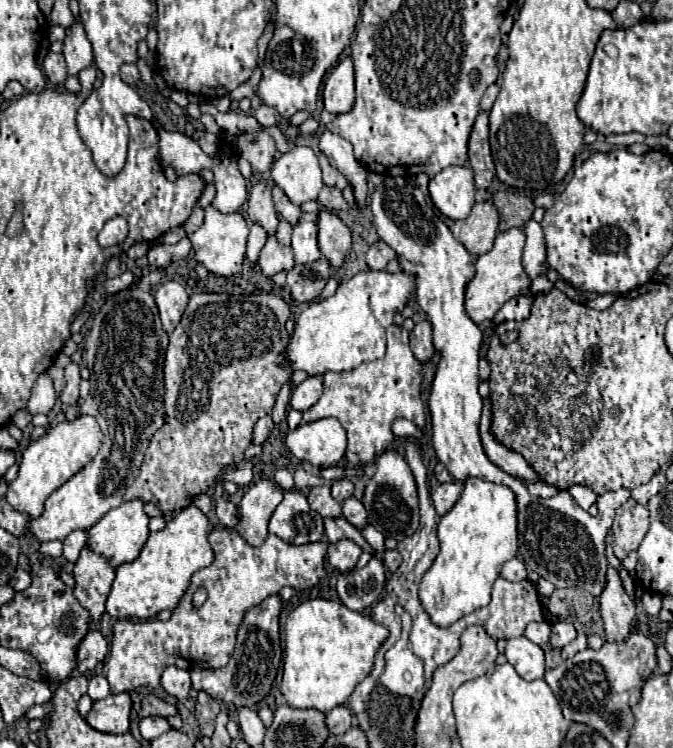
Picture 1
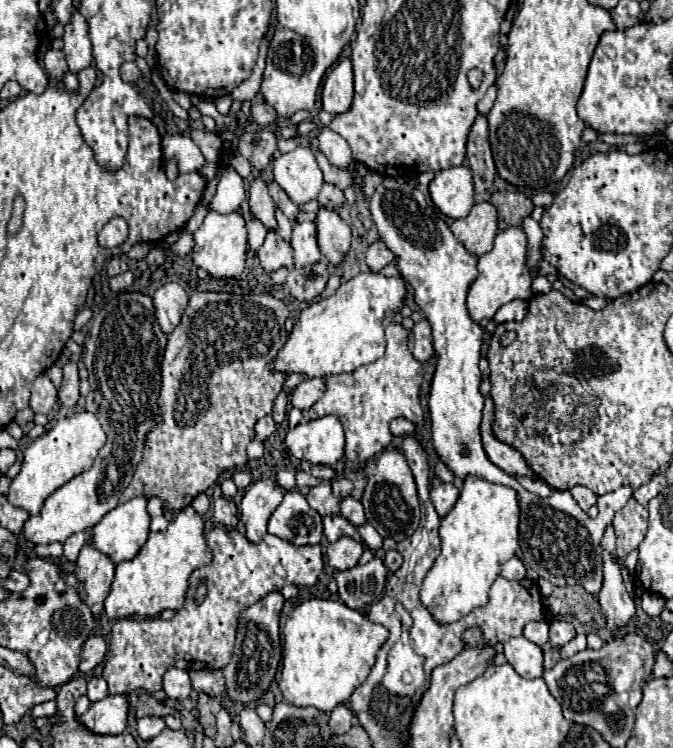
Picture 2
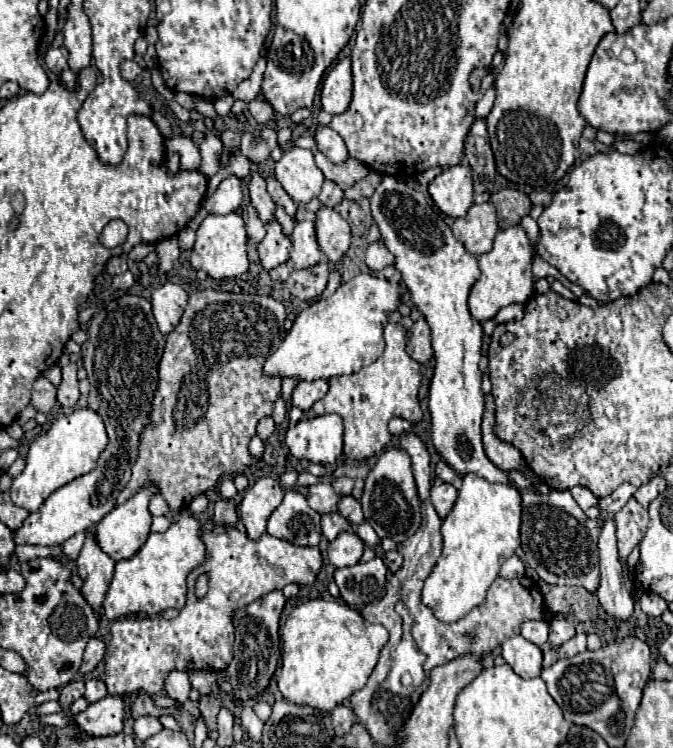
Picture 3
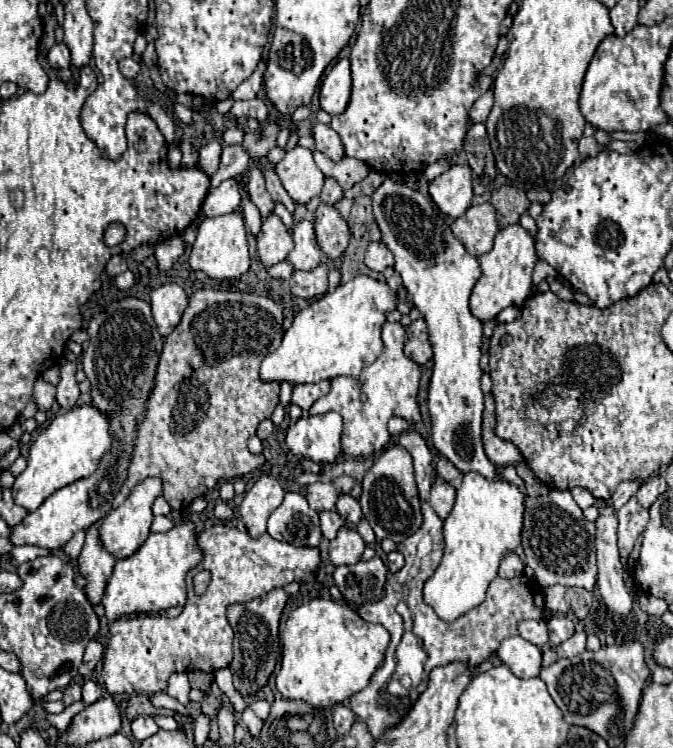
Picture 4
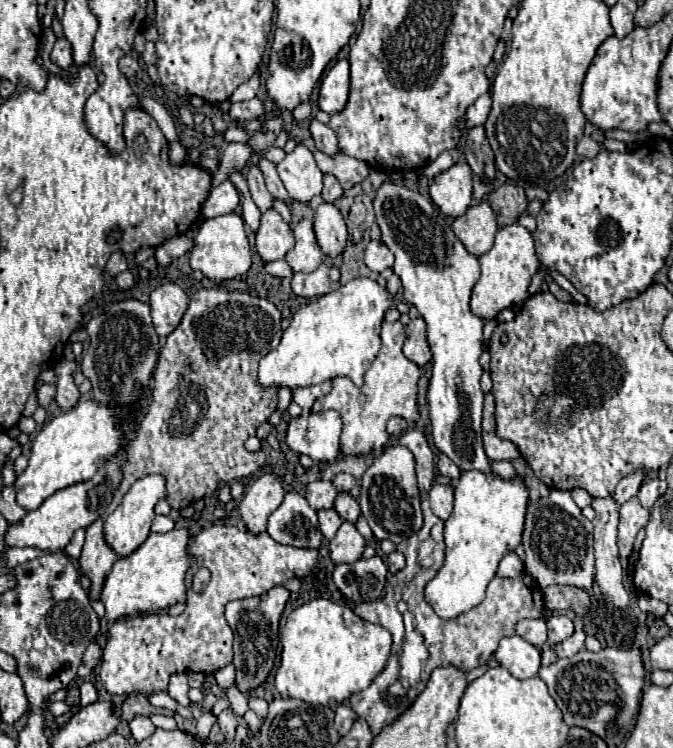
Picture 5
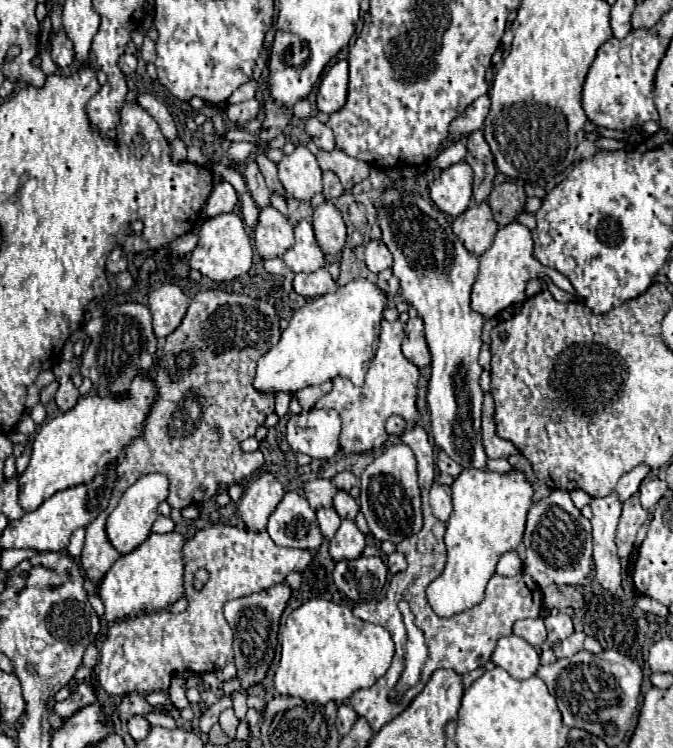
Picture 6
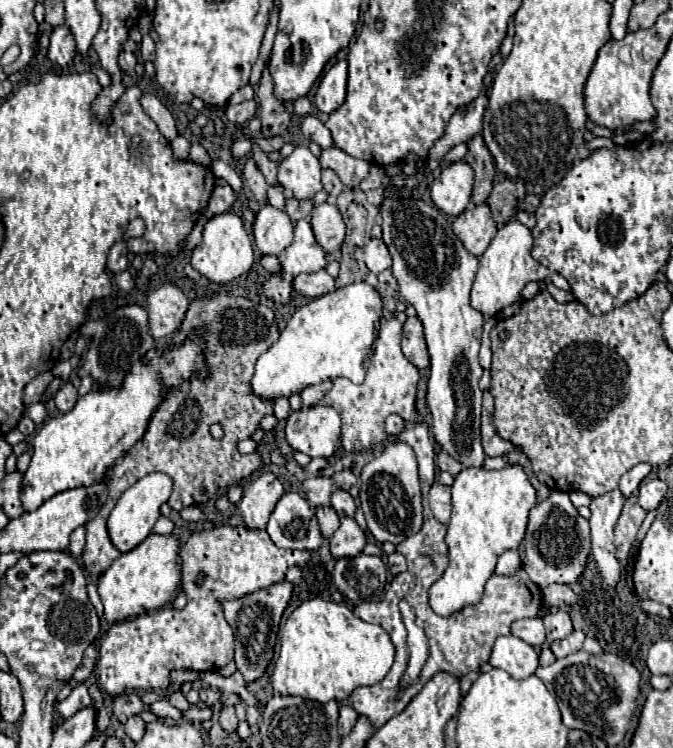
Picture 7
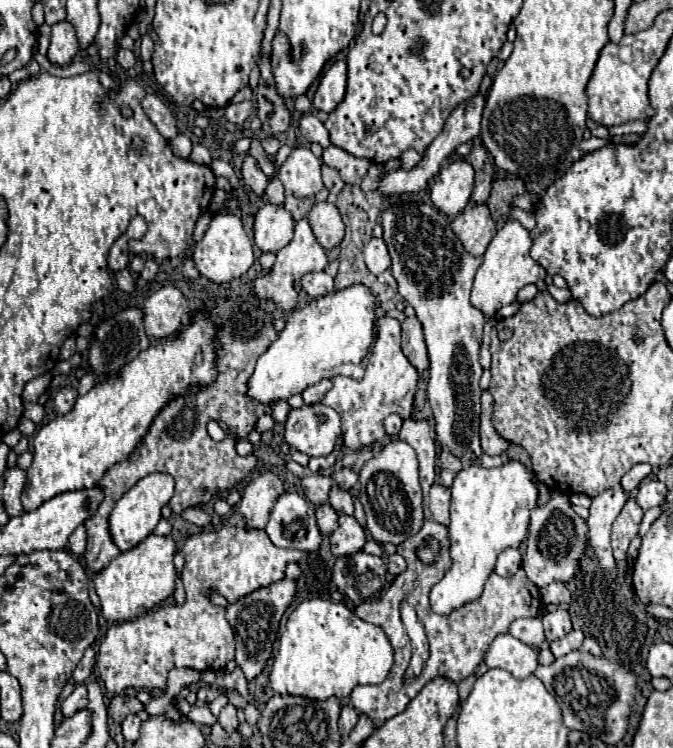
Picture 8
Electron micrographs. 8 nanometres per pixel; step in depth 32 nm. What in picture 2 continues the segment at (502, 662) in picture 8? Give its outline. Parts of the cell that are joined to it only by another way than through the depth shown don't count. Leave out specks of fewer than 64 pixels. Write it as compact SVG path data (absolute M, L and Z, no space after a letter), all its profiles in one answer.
M524 636L510 638L504 644L504 656L512 664L512 668L526 680L540 678L544 672L544 666L542 666L544 658L542 658L540 646L526 640Z

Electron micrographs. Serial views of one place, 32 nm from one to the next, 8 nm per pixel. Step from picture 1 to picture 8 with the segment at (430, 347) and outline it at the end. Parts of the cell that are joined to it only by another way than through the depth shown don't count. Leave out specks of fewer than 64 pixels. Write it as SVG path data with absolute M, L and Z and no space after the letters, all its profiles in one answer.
M416 316L406 317L401 323L402 351L421 374L429 368L429 358L421 323Z

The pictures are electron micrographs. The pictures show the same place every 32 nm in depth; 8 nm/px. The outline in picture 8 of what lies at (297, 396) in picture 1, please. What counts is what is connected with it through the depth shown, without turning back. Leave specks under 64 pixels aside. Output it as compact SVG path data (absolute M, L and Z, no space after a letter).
M322 380L314 386L308 386L304 392L302 392L302 398L304 398L304 404L310 406L310 404L316 404L324 398L324 394L328 392L328 388L332 388L332 382L330 380Z

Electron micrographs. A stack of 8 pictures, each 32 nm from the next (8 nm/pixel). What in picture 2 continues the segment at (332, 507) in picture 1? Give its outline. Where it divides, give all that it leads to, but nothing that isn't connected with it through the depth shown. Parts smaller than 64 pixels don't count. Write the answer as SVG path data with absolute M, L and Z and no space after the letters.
M318 484L314 488L310 488L310 492L306 494L310 508L314 508L320 516L334 516L340 514L340 502L338 498L332 494L330 484Z

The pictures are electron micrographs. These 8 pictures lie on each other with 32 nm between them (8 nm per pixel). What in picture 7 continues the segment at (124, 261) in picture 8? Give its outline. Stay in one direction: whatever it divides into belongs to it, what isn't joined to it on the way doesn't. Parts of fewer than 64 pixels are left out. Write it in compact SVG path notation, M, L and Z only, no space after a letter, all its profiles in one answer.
M116 242L108 254L108 270L110 272L122 272L128 268L128 258L126 258L128 250L126 250L126 242Z

